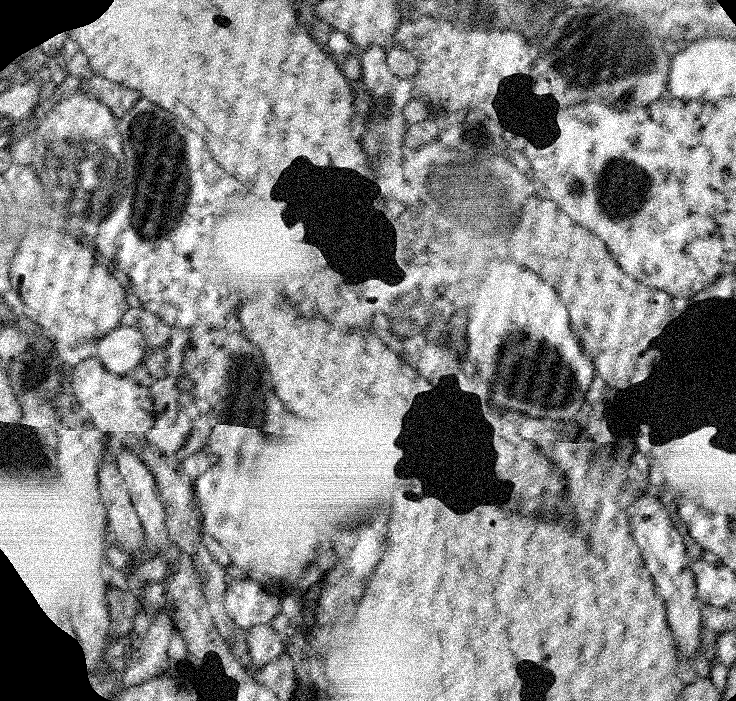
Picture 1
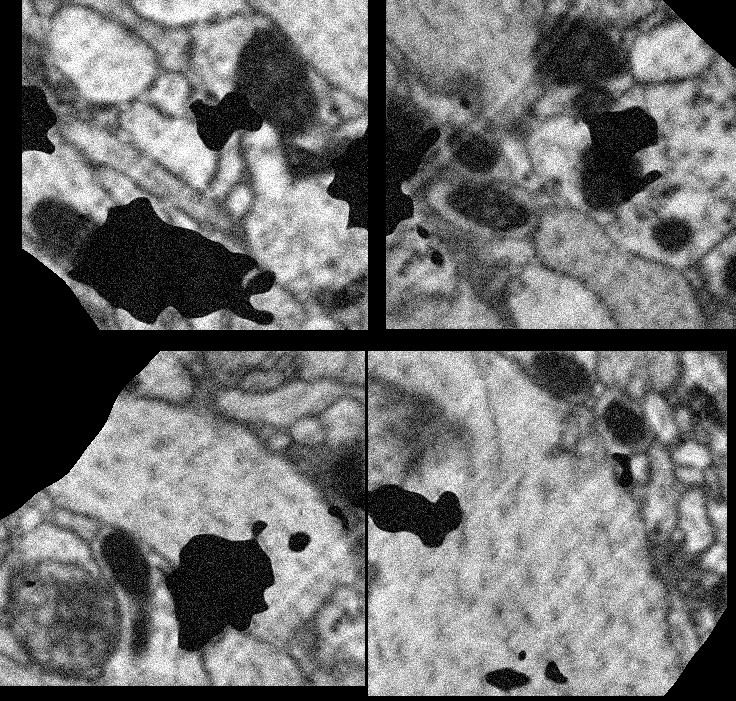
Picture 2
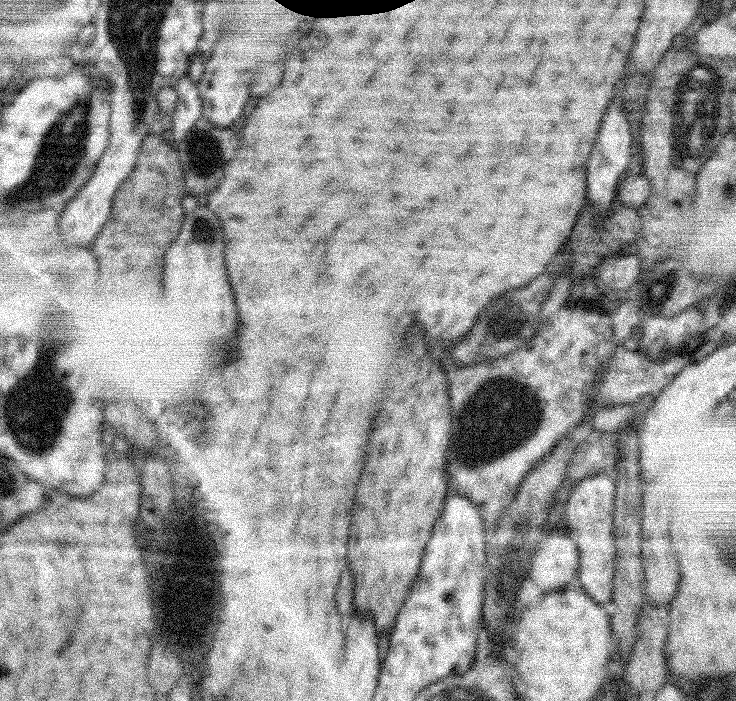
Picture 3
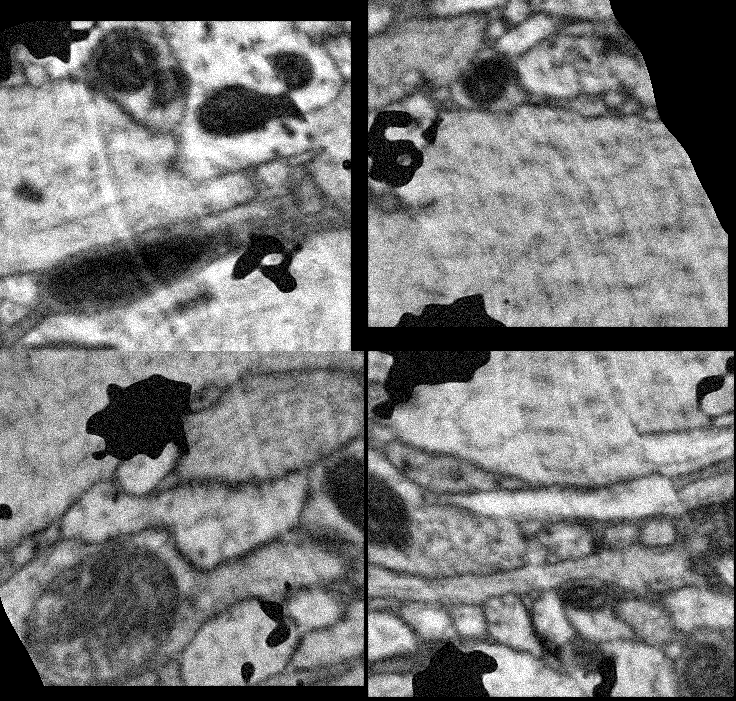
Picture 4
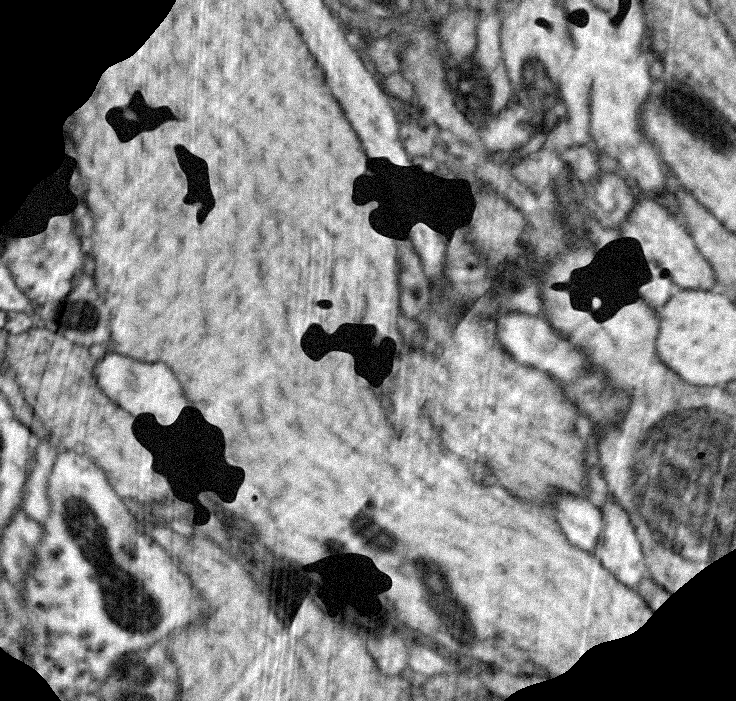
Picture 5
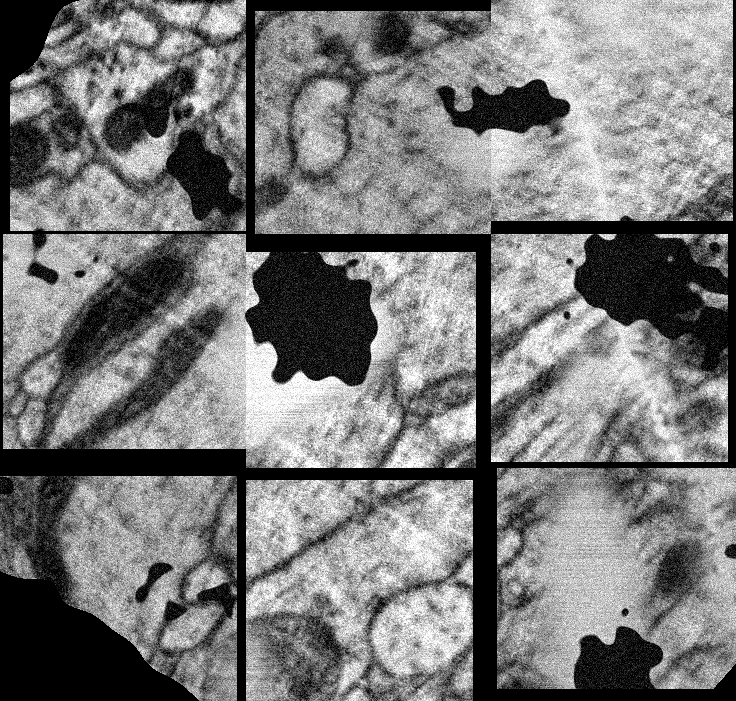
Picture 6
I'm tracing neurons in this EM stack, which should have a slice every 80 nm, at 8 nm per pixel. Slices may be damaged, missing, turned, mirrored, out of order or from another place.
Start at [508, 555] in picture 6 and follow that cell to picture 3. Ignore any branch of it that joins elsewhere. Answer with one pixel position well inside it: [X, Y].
[554, 565]

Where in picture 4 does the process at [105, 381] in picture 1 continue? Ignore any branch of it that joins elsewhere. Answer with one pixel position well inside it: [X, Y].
[377, 637]

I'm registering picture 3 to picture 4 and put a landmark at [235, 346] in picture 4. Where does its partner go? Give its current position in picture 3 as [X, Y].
[288, 509]

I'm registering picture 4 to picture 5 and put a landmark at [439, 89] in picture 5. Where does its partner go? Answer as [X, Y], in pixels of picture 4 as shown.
[607, 572]

